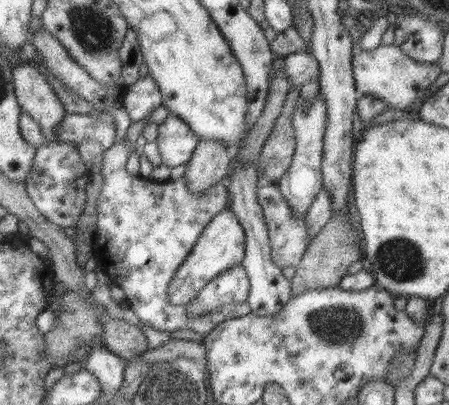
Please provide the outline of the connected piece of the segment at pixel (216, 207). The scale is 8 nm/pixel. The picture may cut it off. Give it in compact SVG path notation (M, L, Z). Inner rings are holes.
M124 141L110 145L103 150L101 170L103 178L101 189L96 198L95 239L92 257L98 266L109 277L109 282L119 286L125 293L125 302L141 322L154 330L168 331L185 328L196 332L198 324L192 324L185 315L184 305L170 304L165 294L168 281L191 251L196 239L200 236L208 221L226 207L229 199L226 184L216 183L206 192L190 192L182 177L154 181L151 178L141 177L139 174L130 175L124 164L130 152Z

